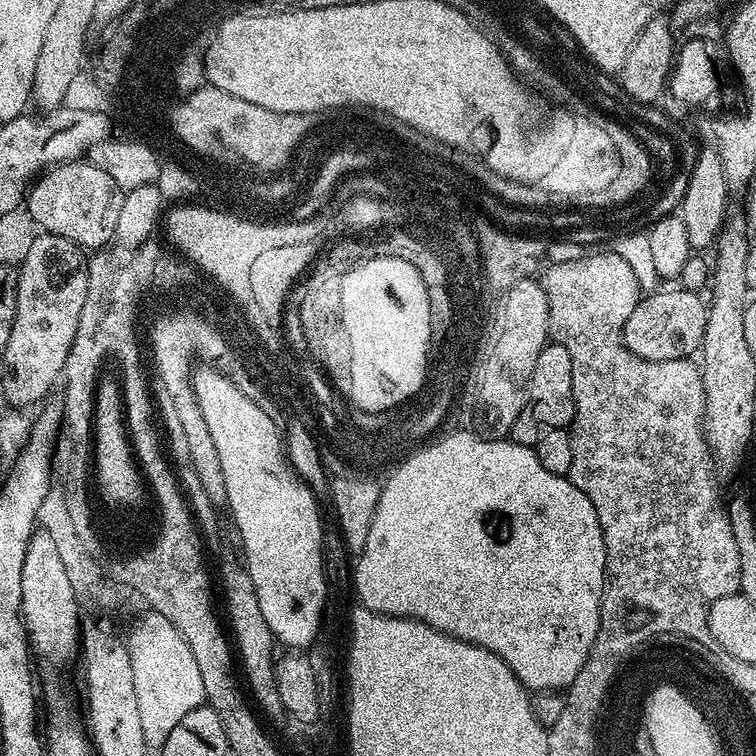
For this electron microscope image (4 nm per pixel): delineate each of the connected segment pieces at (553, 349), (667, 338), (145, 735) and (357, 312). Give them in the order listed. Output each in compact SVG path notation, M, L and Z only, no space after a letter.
M548 342L544 345L534 365L532 380L528 384L527 400L510 431L511 439L517 444L534 446L538 438L542 438L542 434L550 430L568 428L575 416L576 403L572 385L570 350L566 350L566 346L561 344Z
M683 288L651 291L634 306L624 327L624 345L643 360L683 360L701 351L706 334L708 304L697 292Z
M151 610L139 613L131 621L126 632L126 639L132 648L132 664L135 665L135 695L138 698L138 718L142 721L142 738L148 750L159 750L170 738L170 733L190 710L201 707L205 703L202 673L198 670L198 662L194 662L194 654L190 654L190 646L186 646L186 638L178 634L178 630L162 614Z
M374 256L364 258L361 264L352 264L349 267L349 273L342 278L344 324L348 324L348 332L352 332L352 356L356 361L356 393L361 395L361 401L365 407L388 408L388 404L397 404L399 400L404 400L404 396L408 396L408 392L412 392L412 388L420 384L424 373L424 344L428 344L428 308L424 286L421 285L419 276L419 270L409 261L394 256Z

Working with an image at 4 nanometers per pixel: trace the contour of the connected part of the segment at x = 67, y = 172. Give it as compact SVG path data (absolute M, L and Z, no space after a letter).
M83 159L70 160L47 169L29 187L26 211L44 232L73 240L85 250L99 250L113 243L125 193L105 170Z

